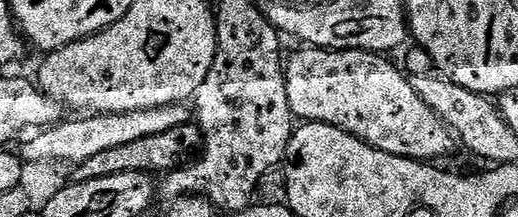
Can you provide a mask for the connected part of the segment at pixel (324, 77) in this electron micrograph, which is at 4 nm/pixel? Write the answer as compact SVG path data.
M301 46L298 49L298 52L290 60L288 57L283 64L287 102L298 121L330 124L359 138L363 143L370 144L375 150L383 150L399 158L441 162L444 156L452 154L453 144L455 148L453 133L435 114L435 110L431 110L431 106L427 106L427 102L423 102L423 98L415 94L412 79L406 76L394 61L392 64L388 55L363 50L331 52L328 48L312 46Z

